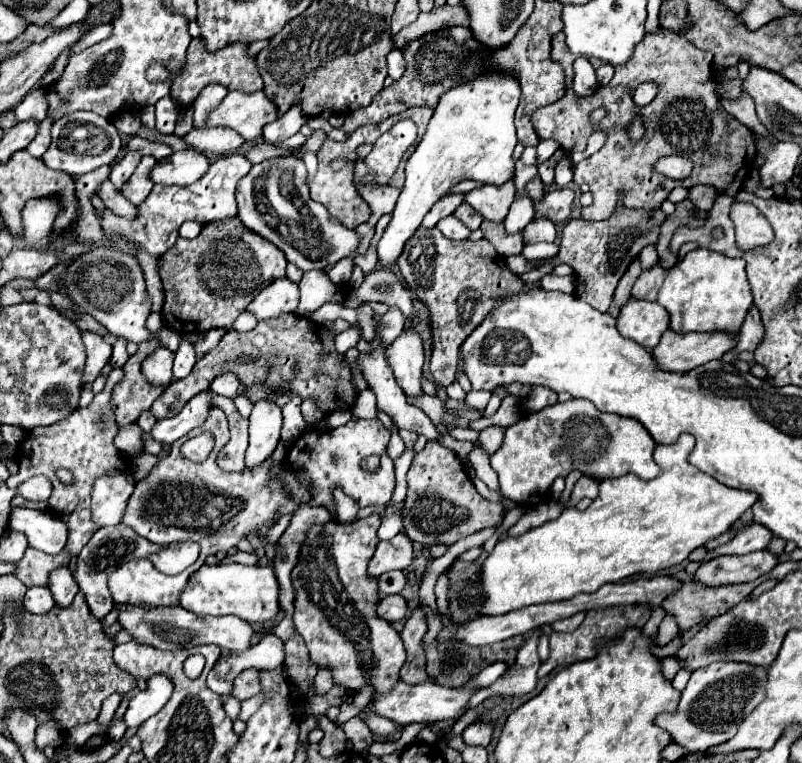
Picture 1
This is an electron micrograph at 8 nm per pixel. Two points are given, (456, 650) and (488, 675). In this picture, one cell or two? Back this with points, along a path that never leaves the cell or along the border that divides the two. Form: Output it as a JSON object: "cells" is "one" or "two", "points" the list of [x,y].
{"cells":"two","points":[[435,682],[445,687],[460,687],[472,678],[474,674],[480,673],[482,668],[498,661],[505,661],[509,668]]}

